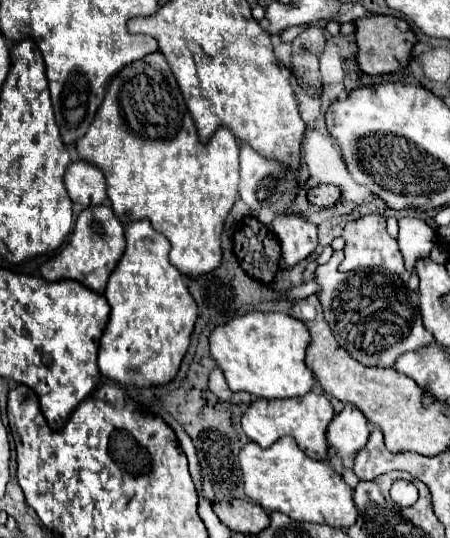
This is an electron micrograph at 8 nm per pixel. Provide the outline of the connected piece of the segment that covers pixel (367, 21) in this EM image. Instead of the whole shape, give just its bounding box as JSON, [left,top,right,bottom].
[357,16,417,74]

